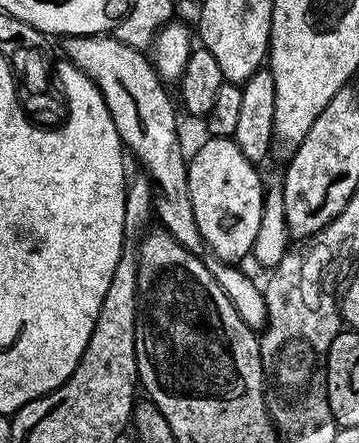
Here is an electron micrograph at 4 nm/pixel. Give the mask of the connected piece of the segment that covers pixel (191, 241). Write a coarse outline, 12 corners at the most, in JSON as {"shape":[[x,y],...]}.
{"shape":[[115,34],[65,38],[154,192],[159,226],[209,254],[176,111],[151,58]]}

